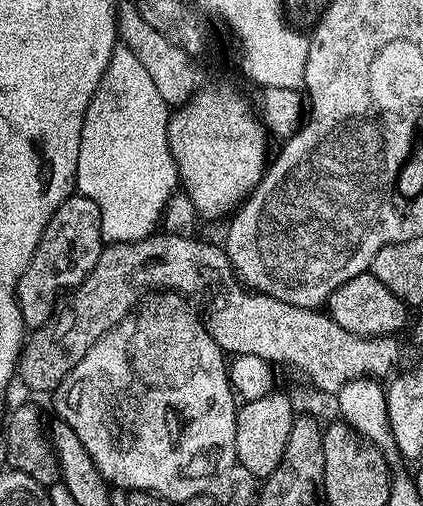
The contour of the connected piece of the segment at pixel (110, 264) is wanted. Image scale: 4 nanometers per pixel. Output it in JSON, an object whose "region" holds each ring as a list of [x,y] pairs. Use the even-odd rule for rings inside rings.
{"region":[[[169,230],[163,233],[163,236],[151,234],[142,240],[106,244],[103,247],[96,266],[92,266],[84,282],[80,282],[78,287],[61,301],[60,307],[47,324],[33,329],[25,337],[16,369],[17,379],[22,379],[24,387],[31,388],[34,392],[53,393],[62,383],[62,379],[80,362],[80,358],[88,354],[90,347],[101,336],[111,332],[124,317],[130,315],[143,297],[155,290],[173,290],[187,298],[206,296],[204,323],[210,337],[222,347],[223,353],[256,354],[256,358],[264,358],[271,366],[283,364],[286,368],[295,368],[322,392],[336,394],[348,382],[361,376],[389,377],[399,367],[398,344],[394,336],[357,336],[344,330],[344,326],[337,324],[325,311],[301,308],[280,298],[274,298],[267,292],[255,292],[238,279],[238,274],[234,271],[221,243],[209,244],[206,240],[193,240],[190,234],[179,234]]]}

